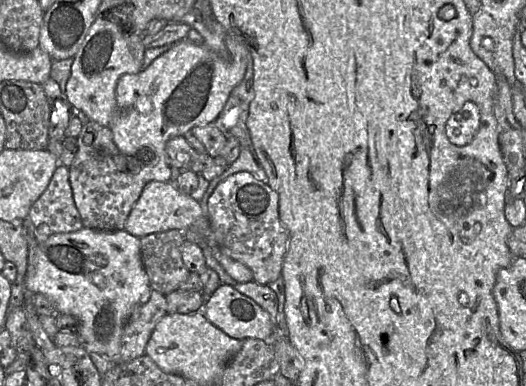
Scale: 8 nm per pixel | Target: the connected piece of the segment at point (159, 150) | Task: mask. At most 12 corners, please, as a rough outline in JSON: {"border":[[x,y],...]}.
{"border":[[183,39],[118,79],[110,130],[140,179],[214,124],[247,59]]}

